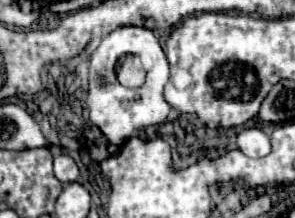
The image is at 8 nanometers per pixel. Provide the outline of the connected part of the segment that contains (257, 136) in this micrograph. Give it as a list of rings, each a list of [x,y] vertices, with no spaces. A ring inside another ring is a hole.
[[[246,129],[236,139],[238,149],[248,157],[264,157],[272,151],[270,139],[260,129]]]

